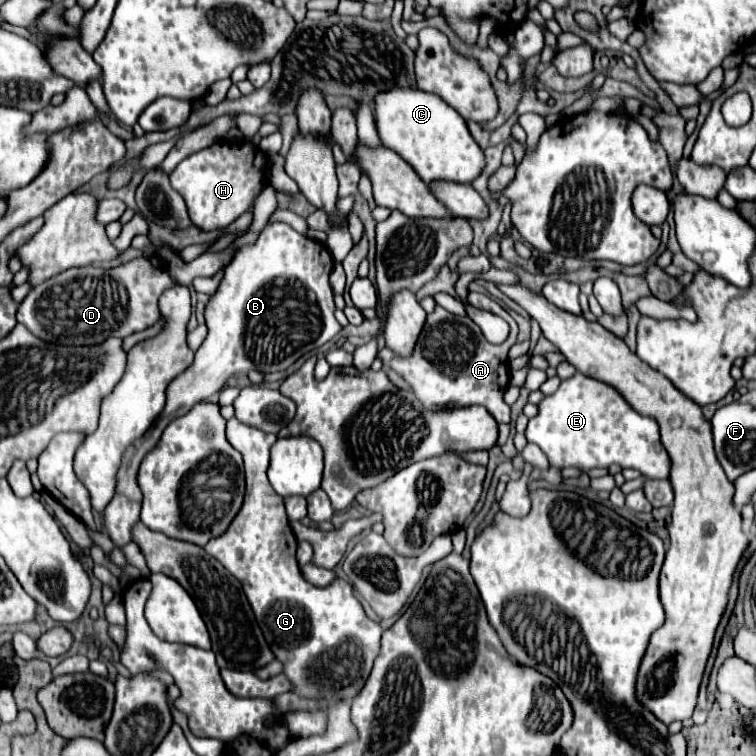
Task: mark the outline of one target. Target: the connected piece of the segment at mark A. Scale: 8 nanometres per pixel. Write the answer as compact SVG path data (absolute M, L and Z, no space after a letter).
M436 307L436 311L428 315L422 335L410 357L402 359L394 355L388 347L378 351L378 357L382 359L382 363L388 363L388 367L394 369L402 379L406 379L406 383L412 387L414 395L426 409L432 411L482 405L490 409L496 421L510 423L512 415L510 407L504 403L504 391L506 381L510 381L508 351L516 343L518 327L504 307L500 307L500 317L510 323L510 337L502 345L490 345L470 317L460 317L442 307Z

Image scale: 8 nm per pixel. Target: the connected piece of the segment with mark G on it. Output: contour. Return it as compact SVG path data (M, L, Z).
M238 419L228 421L226 437L244 457L246 495L230 529L210 541L210 545L204 545L206 553L216 555L244 585L254 617L270 649L274 649L274 657L284 663L284 675L292 683L292 691L304 699L328 705L332 695L334 701L350 703L364 687L372 663L380 653L382 627L366 617L348 581L336 577L322 589L302 577L296 558L298 541L286 517L284 501L274 493L266 477L270 447L278 437L244 425Z

